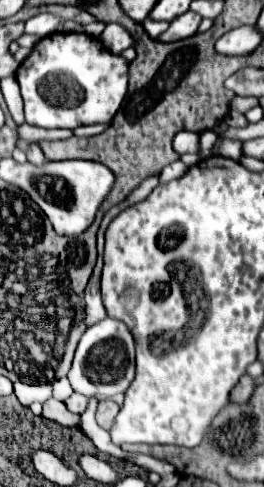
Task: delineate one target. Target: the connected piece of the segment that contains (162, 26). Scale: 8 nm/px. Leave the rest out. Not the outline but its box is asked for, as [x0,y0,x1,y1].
[142,18,170,38]

